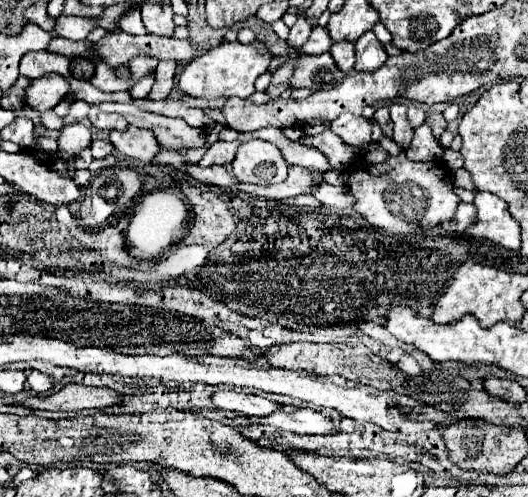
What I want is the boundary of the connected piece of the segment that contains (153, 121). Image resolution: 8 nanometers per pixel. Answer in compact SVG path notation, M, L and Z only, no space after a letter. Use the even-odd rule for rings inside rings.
M101 103L99 109L125 117L129 125L153 131L161 147L207 147L207 131L189 127L183 119L171 119L157 113L149 113L127 103Z

